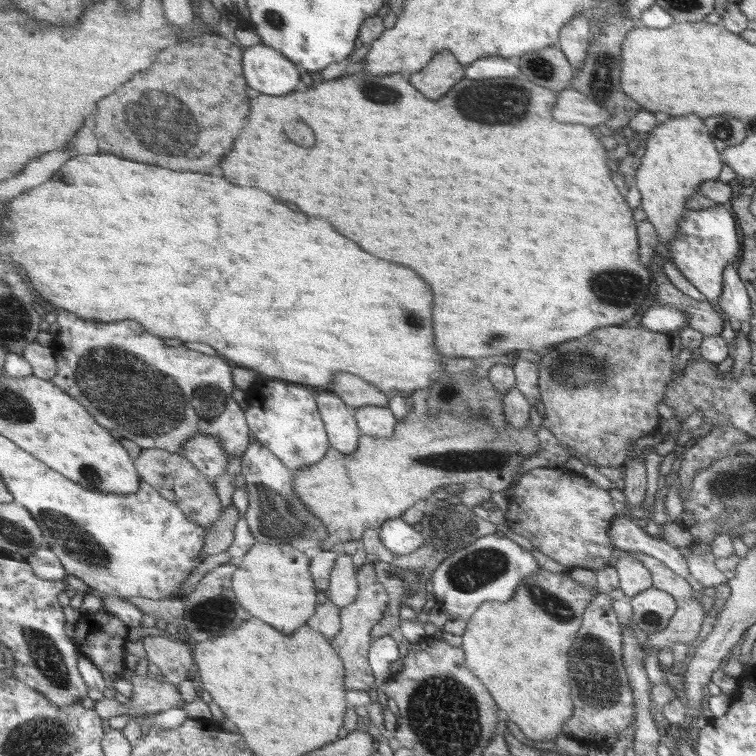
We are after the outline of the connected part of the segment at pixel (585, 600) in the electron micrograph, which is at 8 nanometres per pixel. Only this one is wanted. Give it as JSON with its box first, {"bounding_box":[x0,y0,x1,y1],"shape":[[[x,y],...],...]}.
{"bounding_box":[461,568,592,742],"shape":[[[540,568],[532,576],[524,578],[515,596],[508,602],[484,602],[467,621],[461,648],[466,652],[466,664],[472,666],[472,674],[484,678],[484,686],[492,690],[492,698],[496,698],[496,702],[500,702],[500,710],[504,710],[504,719],[517,724],[530,740],[540,742],[556,739],[564,722],[572,718],[574,705],[570,700],[572,686],[568,670],[568,650],[582,624],[582,614],[592,598],[592,592],[572,580],[568,572],[552,574]]]}

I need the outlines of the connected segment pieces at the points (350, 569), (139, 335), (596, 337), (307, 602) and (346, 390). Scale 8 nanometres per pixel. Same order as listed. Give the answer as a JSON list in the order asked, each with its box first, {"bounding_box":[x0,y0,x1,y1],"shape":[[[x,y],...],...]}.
[{"bounding_box":[323,556,359,609],"shape":[[[338,556],[334,568],[330,572],[329,587],[323,593],[332,600],[338,609],[352,604],[359,593],[357,571],[353,566],[351,556]]]},{"bounding_box":[50,309,250,461],"shape":[[[60,309],[58,311],[56,324],[60,326],[60,329],[54,337],[53,344],[50,348],[54,359],[56,358],[55,362],[58,370],[50,381],[86,407],[92,418],[94,418],[95,422],[99,423],[100,426],[107,427],[109,430],[116,432],[122,439],[128,439],[138,443],[143,449],[164,449],[174,454],[180,452],[182,446],[184,446],[190,438],[194,438],[196,434],[210,434],[212,438],[216,438],[218,444],[222,446],[222,450],[226,452],[228,461],[234,458],[234,456],[242,456],[249,448],[250,432],[248,432],[249,427],[246,426],[247,420],[244,420],[242,408],[240,408],[240,406],[234,402],[234,398],[230,396],[230,394],[232,394],[232,366],[228,364],[226,359],[220,356],[206,356],[206,354],[201,354],[200,352],[196,352],[196,350],[189,350],[183,345],[176,346],[176,348],[168,347],[164,344],[164,340],[162,340],[160,336],[154,336],[154,334],[146,332],[146,330],[142,328],[142,324],[136,322],[136,320],[122,320],[122,322],[84,320],[79,318],[75,312]]]},{"bounding_box":[538,324,674,467],"shape":[[[625,324],[604,326],[588,333],[584,338],[556,345],[538,361],[540,398],[546,416],[539,423],[569,452],[597,466],[622,467],[628,446],[658,426],[658,404],[664,402],[667,387],[672,382],[674,356],[670,352],[670,338],[663,332],[648,327]]]},{"bounding_box":[231,542,316,634],"shape":[[[285,542],[267,544],[254,543],[246,555],[237,562],[236,572],[232,576],[231,587],[240,606],[254,618],[260,618],[284,634],[292,634],[306,622],[314,611],[316,588],[312,576],[308,574],[308,558],[304,552]]]},{"bounding_box":[326,372,390,409],"shape":[[[338,372],[332,378],[332,385],[326,390],[339,395],[344,402],[348,403],[348,406],[356,406],[356,409],[360,406],[382,406],[388,409],[390,398],[386,393],[363,378],[348,372]]]}]

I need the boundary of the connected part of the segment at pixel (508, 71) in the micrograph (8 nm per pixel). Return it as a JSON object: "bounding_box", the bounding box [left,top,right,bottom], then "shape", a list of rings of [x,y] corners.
{"bounding_box":[467,57,520,79],"shape":[[[520,57],[478,58],[467,65],[469,79],[491,79],[496,77],[520,77]]]}

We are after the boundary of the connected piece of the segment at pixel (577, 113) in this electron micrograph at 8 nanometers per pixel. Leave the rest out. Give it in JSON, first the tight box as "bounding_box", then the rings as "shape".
{"bounding_box":[552,88,612,126],"shape":[[[573,88],[560,90],[557,94],[558,100],[552,112],[556,112],[556,118],[560,118],[560,122],[598,126],[612,118],[610,111],[600,107],[598,103],[592,102],[586,95]]]}

